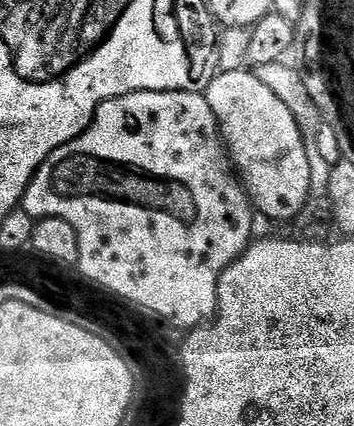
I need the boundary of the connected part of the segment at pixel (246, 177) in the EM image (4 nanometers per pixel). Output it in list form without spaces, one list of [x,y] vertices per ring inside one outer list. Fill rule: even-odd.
[[[234,67],[219,73],[213,82],[208,82],[210,85],[209,89],[204,90],[205,98],[209,100],[211,111],[217,116],[217,126],[221,129],[225,148],[245,192],[249,194],[254,210],[269,216],[276,223],[299,216],[301,208],[309,201],[309,188],[313,185],[313,165],[309,162],[310,150],[307,148],[306,139],[300,133],[295,115],[292,114],[291,108],[279,99],[279,95],[271,91],[271,87],[259,80],[256,72],[244,73],[240,67]]]

